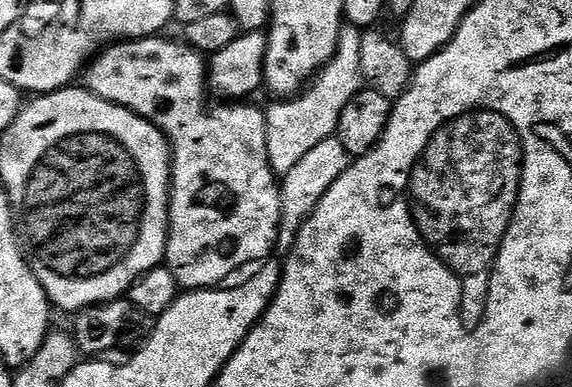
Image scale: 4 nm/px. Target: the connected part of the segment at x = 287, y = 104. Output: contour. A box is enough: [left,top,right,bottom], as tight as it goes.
[265,27,364,176]

